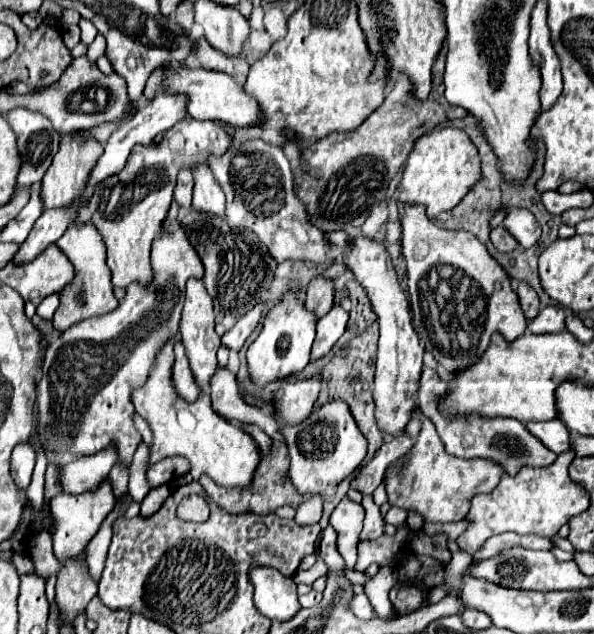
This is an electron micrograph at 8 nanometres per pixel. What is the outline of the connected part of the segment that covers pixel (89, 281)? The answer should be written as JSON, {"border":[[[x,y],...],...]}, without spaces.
{"border":[[[87,223],[87,225],[71,225],[63,237],[57,241],[57,247],[69,257],[69,261],[75,265],[77,275],[75,279],[61,291],[61,305],[53,315],[53,327],[59,331],[69,329],[71,325],[97,317],[107,315],[117,309],[117,299],[113,295],[111,285],[111,271],[105,265],[105,245],[99,235],[99,231]]]}

